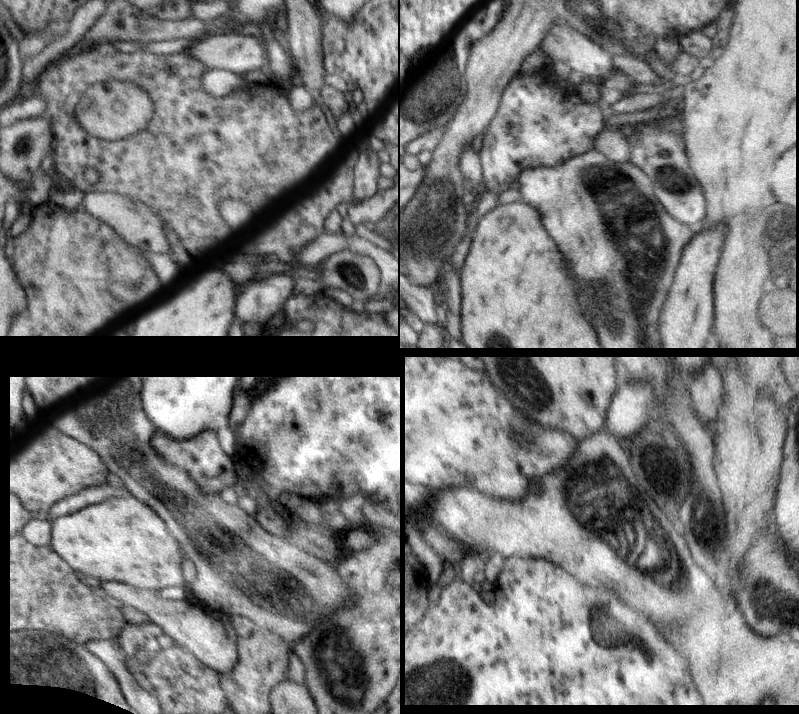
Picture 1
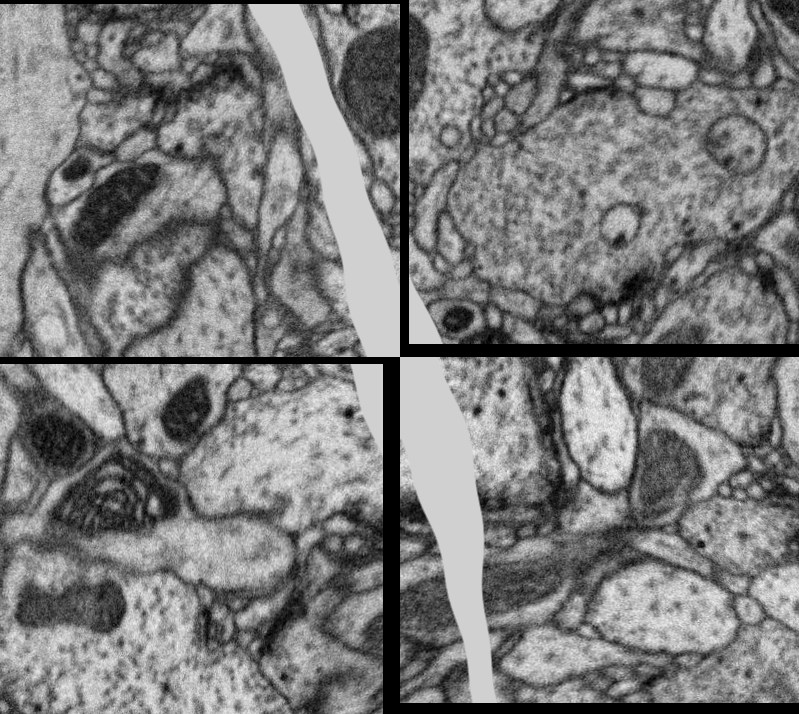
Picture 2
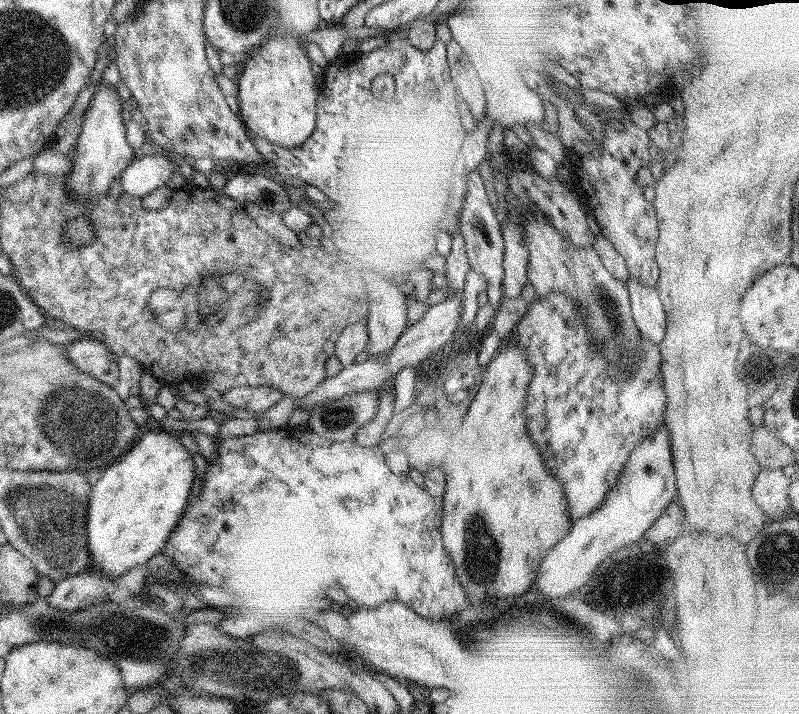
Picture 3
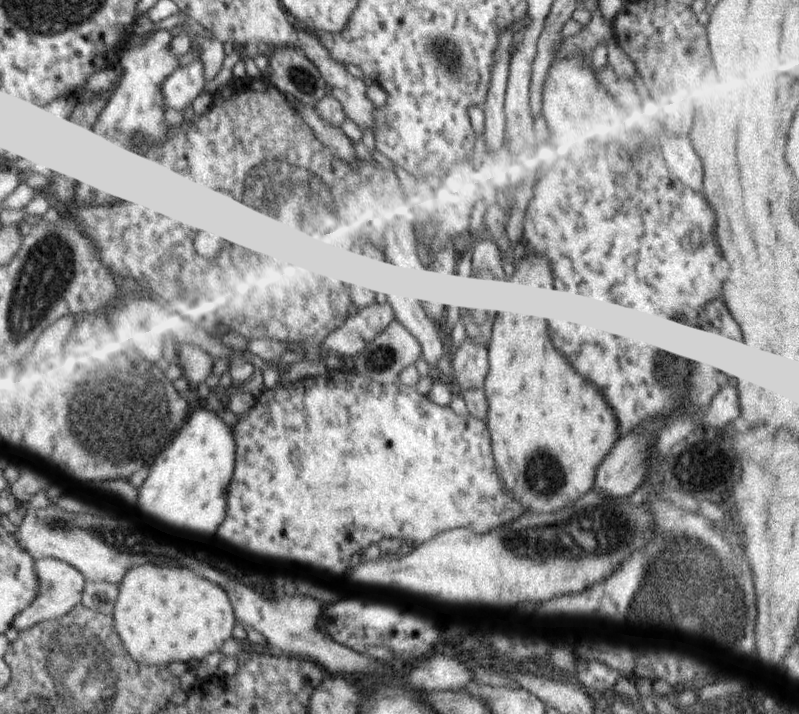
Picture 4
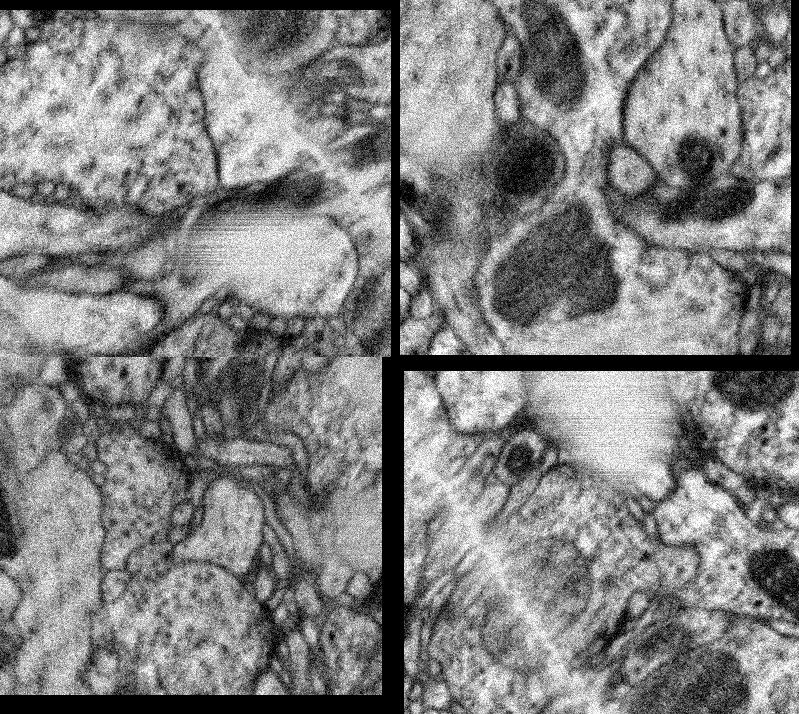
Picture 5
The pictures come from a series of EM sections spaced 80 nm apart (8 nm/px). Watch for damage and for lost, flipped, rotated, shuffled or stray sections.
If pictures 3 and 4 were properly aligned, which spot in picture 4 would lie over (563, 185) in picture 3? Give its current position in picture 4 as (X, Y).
(615, 53)

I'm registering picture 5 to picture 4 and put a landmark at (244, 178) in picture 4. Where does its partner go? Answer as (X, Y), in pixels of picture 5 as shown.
(575, 559)

